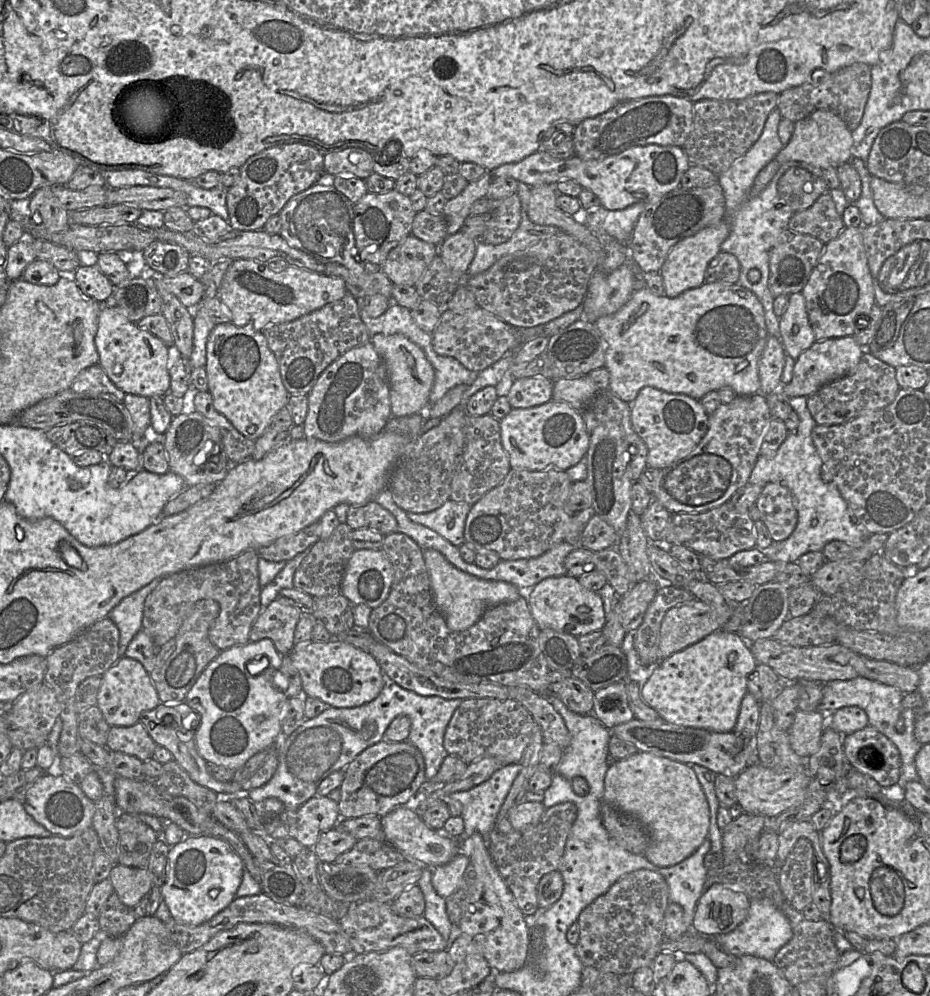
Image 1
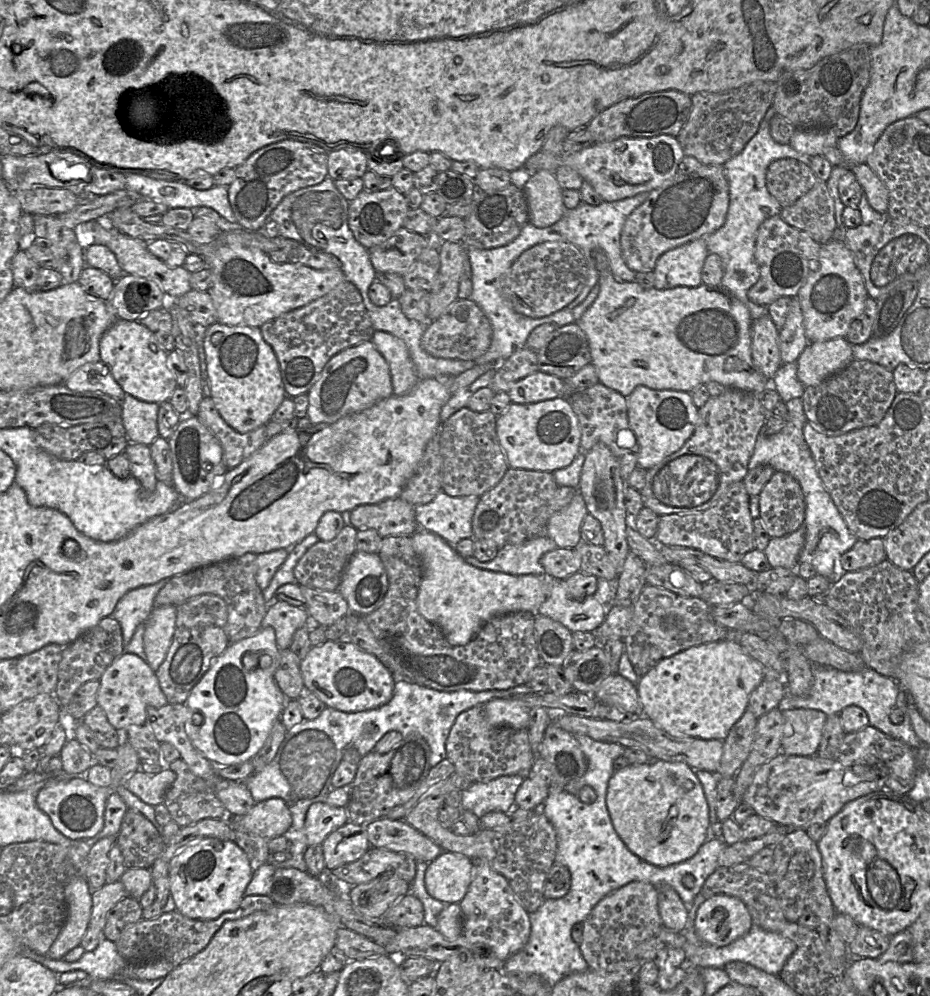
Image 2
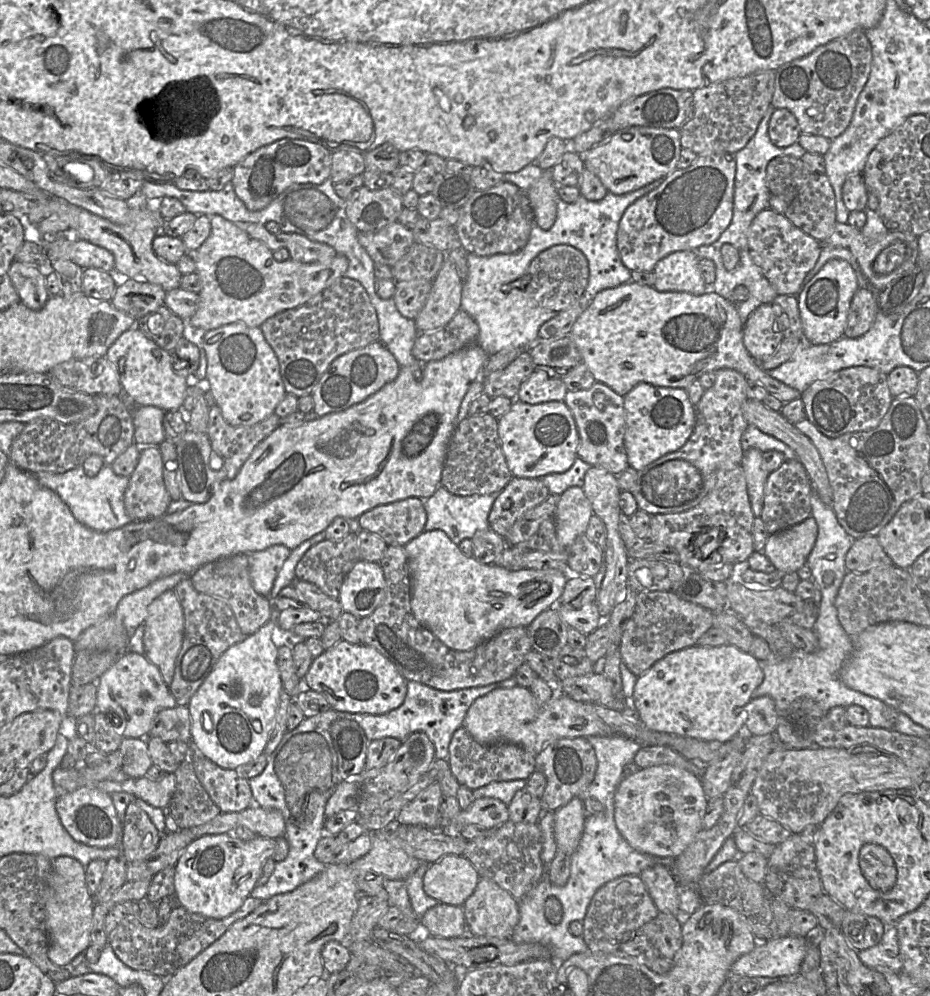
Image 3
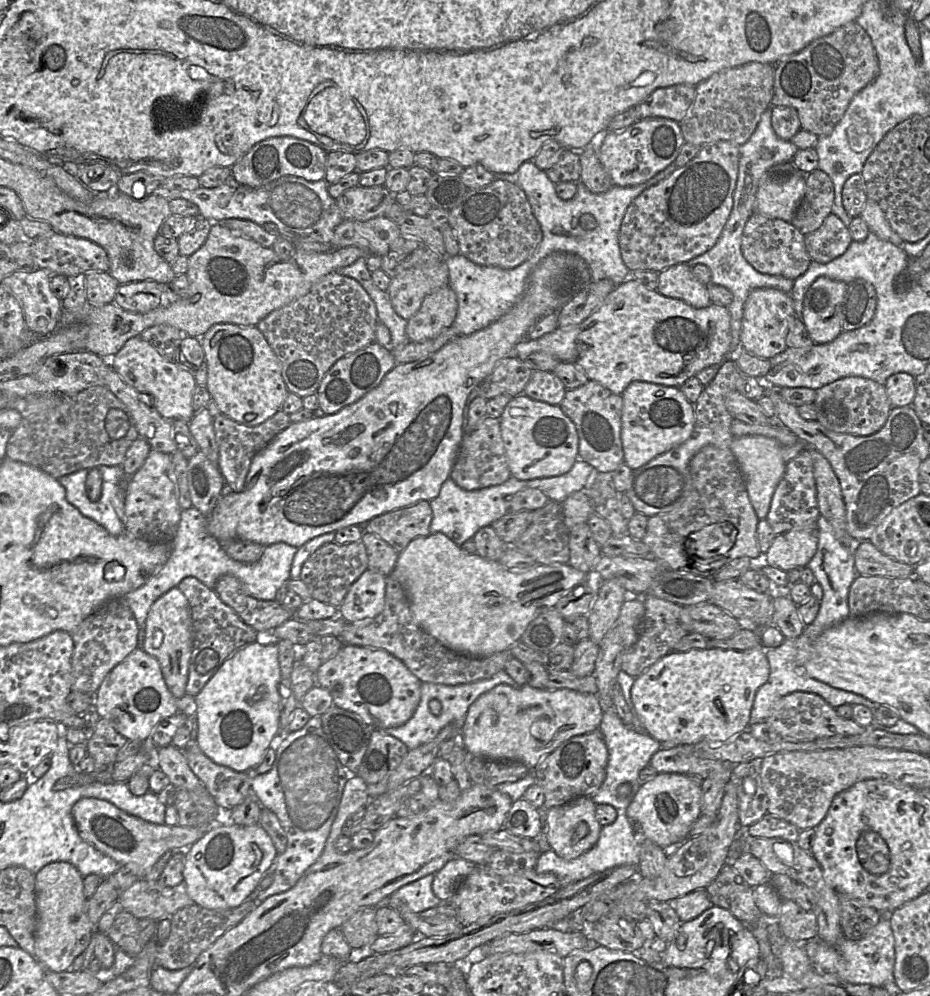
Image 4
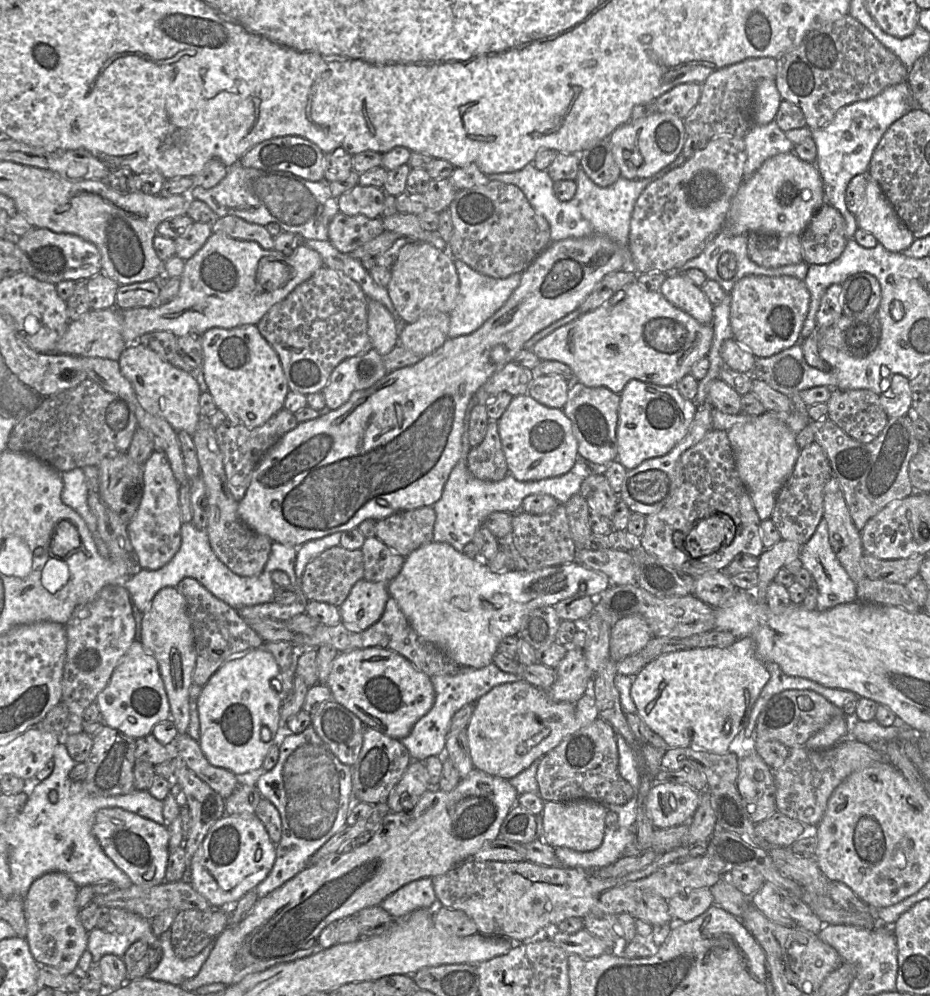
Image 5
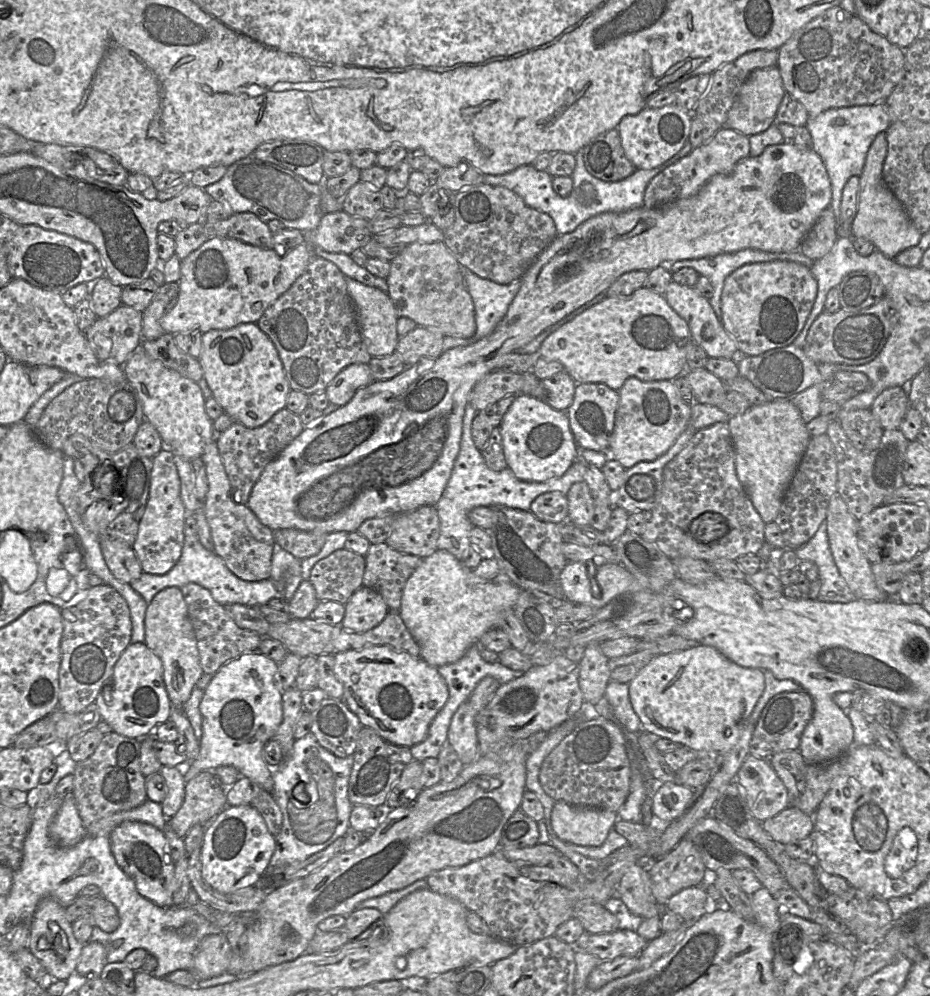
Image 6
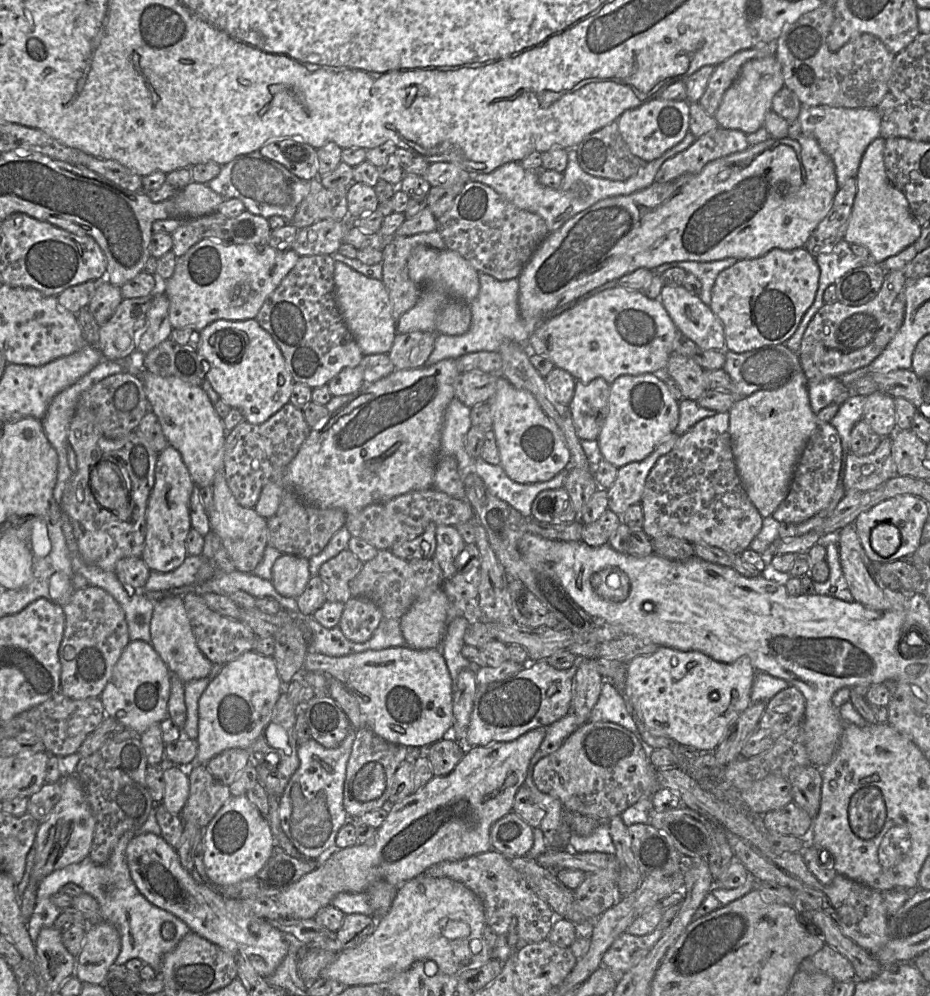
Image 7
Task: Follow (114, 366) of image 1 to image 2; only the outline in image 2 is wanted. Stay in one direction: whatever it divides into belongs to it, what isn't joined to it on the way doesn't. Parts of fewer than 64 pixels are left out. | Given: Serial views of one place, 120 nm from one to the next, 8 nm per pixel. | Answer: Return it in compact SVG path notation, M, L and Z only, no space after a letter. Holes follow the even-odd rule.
M116 319L99 341L100 361L106 364L127 395L151 403L169 402L177 381L167 367L168 353L154 334L139 321Z

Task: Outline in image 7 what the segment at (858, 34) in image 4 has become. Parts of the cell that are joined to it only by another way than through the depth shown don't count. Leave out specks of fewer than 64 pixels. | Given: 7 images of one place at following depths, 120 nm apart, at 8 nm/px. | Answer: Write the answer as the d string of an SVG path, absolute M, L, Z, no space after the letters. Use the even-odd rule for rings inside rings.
M823 4L783 29L777 39L776 58L781 65L784 85L796 94L801 105L876 109L888 91L895 55L882 41L869 33L849 40L838 51L832 52L827 45L827 37L834 19L834 9Z

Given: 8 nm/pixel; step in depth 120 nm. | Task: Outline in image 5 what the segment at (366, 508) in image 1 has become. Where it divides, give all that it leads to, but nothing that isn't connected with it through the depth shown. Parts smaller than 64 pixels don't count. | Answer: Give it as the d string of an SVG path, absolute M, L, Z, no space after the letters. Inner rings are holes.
M432 506L394 513L376 521L375 536L392 551L407 557L433 541L436 513Z

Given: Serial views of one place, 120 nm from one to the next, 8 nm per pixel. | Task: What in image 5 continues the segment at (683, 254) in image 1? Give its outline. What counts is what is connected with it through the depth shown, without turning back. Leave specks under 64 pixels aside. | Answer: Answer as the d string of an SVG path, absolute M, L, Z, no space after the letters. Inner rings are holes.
M682 272L668 274L660 293L675 307L686 312L700 324L712 324L713 305L702 291Z

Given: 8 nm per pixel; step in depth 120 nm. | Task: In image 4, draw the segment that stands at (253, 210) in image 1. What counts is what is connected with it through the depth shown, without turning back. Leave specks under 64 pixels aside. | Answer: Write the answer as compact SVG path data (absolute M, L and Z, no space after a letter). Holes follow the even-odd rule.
M280 136L255 144L231 167L231 175L241 185L261 188L283 176L296 176L307 181L325 178L327 152L321 147L295 137Z

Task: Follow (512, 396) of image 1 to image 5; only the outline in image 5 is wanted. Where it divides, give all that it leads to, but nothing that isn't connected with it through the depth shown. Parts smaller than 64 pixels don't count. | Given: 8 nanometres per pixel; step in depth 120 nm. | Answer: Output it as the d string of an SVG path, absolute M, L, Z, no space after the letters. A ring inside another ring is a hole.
M535 375L528 395L546 407L563 409L571 384L560 375Z

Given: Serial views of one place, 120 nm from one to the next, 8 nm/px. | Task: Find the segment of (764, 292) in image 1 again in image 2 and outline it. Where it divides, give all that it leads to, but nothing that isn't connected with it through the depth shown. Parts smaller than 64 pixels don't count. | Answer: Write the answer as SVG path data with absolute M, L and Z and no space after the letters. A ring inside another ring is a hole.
M771 106L762 119L758 131L744 149L723 165L729 183L727 216L722 227L705 237L709 253L717 254L723 262L724 275L721 286L747 306L753 320L768 315L768 307L756 304L748 297L748 290L760 278L760 269L754 257L758 229L767 218L780 215L782 209L767 190L767 168L771 162L781 158L794 158L810 166L809 156L797 152L790 144L779 144L772 138L770 120L775 114L776 111Z

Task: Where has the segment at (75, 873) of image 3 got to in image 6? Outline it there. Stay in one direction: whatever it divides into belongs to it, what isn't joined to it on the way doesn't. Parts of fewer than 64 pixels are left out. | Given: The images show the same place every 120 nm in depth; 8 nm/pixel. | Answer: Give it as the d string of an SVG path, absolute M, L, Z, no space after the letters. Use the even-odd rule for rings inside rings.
M53 897L43 898L32 919L28 949L41 962L50 980L68 979L76 970L83 945L73 934L72 923L66 917L65 908Z

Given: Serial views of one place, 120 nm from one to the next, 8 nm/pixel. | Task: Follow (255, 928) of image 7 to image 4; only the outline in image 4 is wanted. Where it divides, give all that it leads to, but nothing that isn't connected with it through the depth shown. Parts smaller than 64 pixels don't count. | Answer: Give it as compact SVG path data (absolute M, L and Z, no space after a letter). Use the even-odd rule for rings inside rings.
M97 798L80 799L74 804L72 814L82 839L130 869L139 879L143 879L166 852L183 852L212 829L211 826L182 827L150 823Z

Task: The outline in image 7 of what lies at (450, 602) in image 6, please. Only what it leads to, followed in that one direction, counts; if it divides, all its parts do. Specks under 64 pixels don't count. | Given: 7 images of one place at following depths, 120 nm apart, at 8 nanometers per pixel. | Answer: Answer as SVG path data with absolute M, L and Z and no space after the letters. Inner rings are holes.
M440 587L434 592L423 592L400 618L400 626L408 647L425 650L440 648L450 620L450 602Z

